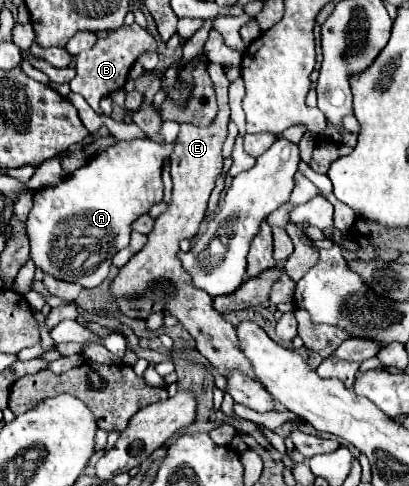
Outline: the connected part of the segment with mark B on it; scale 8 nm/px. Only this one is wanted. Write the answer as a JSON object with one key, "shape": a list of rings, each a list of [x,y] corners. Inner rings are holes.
{"shape":[[[131,24],[131,26],[119,26],[115,30],[109,30],[105,38],[99,38],[95,42],[95,46],[87,52],[81,52],[77,58],[75,58],[75,70],[77,70],[77,76],[69,82],[71,90],[81,94],[87,104],[99,114],[99,100],[103,96],[111,96],[113,92],[121,90],[127,82],[127,76],[129,76],[129,70],[131,66],[135,64],[137,56],[143,52],[143,50],[155,50],[157,44],[153,40],[153,36],[141,28],[139,24]]]}

